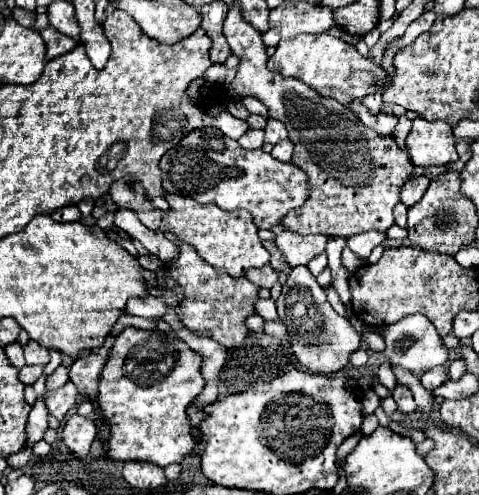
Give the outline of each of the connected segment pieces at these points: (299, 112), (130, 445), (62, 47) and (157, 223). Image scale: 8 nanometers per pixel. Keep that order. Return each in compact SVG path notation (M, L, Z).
M239 2L231 4L229 14L223 24L223 34L233 50L241 58L237 66L235 80L227 86L227 94L241 98L241 96L255 96L259 98L271 112L271 118L281 120L287 126L289 140L295 144L293 160L295 166L303 168L309 174L311 180L311 196L307 198L307 204L301 208L295 208L295 212L289 212L287 218L281 220L287 230L299 232L299 234L323 234L327 237L349 238L353 234L379 230L385 232L393 224L393 206L399 202L401 188L405 180L413 174L413 164L407 154L401 152L397 142L393 138L383 138L377 132L371 132L363 126L363 122L345 106L339 104L333 98L325 98L307 84L287 78L281 74L275 74L267 68L267 52L265 44L261 40L261 32L255 30L251 24L247 24L241 16Z
M129 326L115 338L107 362L109 364L101 372L99 406L101 414L111 424L111 436L107 442L109 458L143 460L153 462L157 466L181 462L183 456L195 448L187 408L193 404L195 396L205 388L205 378L201 374L203 356L193 352L183 340L175 336L165 336L161 330L139 330Z
M47 26L45 30L41 30L41 38L45 40L45 46L47 46L47 58L57 58L61 54L67 54L77 44L75 38L69 38L69 36L57 32L51 26Z
M123 176L121 180L113 182L109 194L117 206L135 210L139 220L147 228L159 232L173 232L175 236L179 236L179 240L191 244L205 262L209 262L217 270L227 270L233 278L245 276L249 268L261 268L269 262L269 252L263 248L257 236L257 228L247 210L225 212L217 204L199 204L195 200L189 200L187 196L177 194L169 194L169 210L159 210L151 204L143 184L133 176Z

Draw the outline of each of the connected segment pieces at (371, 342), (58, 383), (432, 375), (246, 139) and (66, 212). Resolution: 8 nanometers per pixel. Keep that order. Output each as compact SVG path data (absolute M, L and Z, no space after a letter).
M363 326L363 330L361 330L361 342L367 344L375 352L383 352L383 348L385 348L383 338L371 326Z
M59 366L51 376L47 376L45 389L46 391L49 390L56 390L61 388L65 382L69 380L69 374L67 374L67 368L65 366Z
M439 366L439 368L431 368L431 370L423 372L423 376L421 376L421 384L423 384L423 388L427 388L427 390L435 390L435 388L439 388L445 380L447 380L447 372L445 372L443 366Z
M247 130L247 132L239 138L239 144L241 144L243 148L247 148L247 150L257 150L257 148L263 146L263 142L265 142L263 130Z
M63 206L55 212L51 212L51 218L57 222L77 222L77 220L81 220L81 212L77 210L77 206Z

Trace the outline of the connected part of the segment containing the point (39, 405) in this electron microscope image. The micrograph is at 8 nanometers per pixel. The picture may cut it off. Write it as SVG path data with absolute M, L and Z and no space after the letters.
M42 397L37 398L33 404L33 410L29 414L29 424L27 424L27 444L31 446L33 442L38 442L43 439L45 431L48 429L47 406L45 406Z

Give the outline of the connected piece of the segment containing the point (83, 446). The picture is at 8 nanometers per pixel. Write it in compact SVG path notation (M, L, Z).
M73 414L61 432L61 440L81 458L89 456L89 448L97 438L97 426L91 418L83 418L79 414Z

